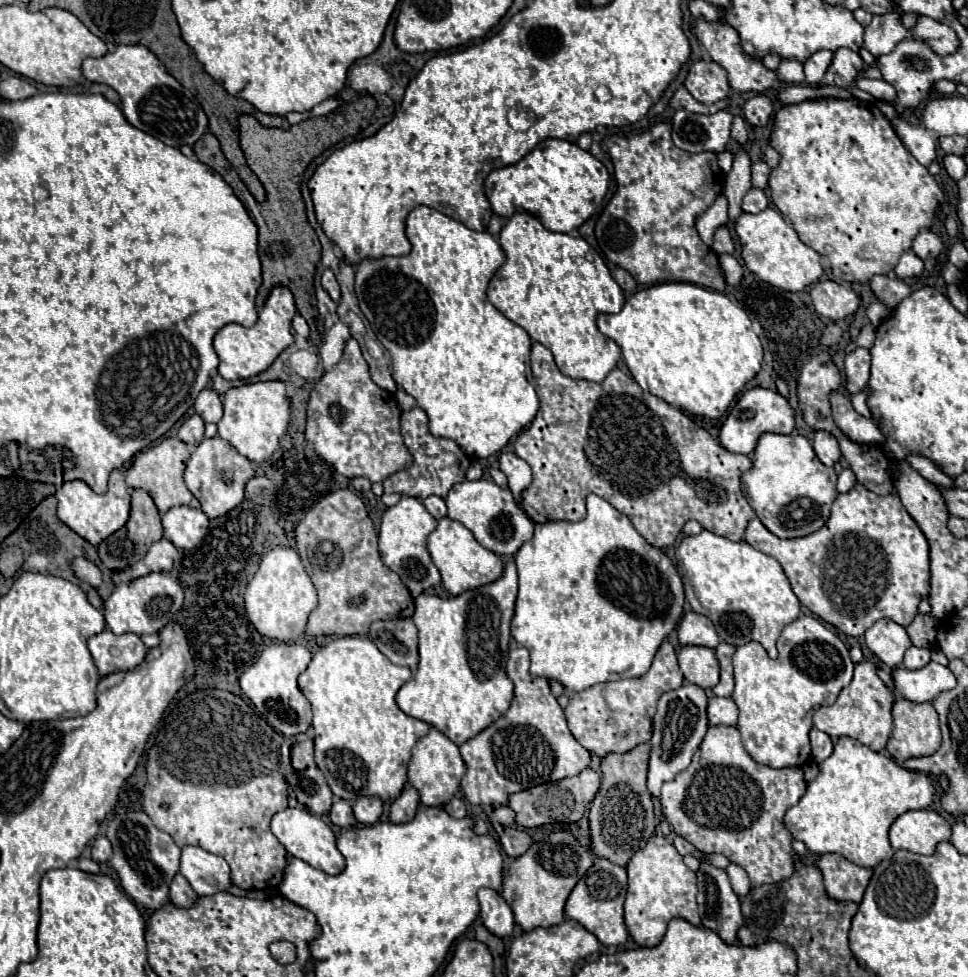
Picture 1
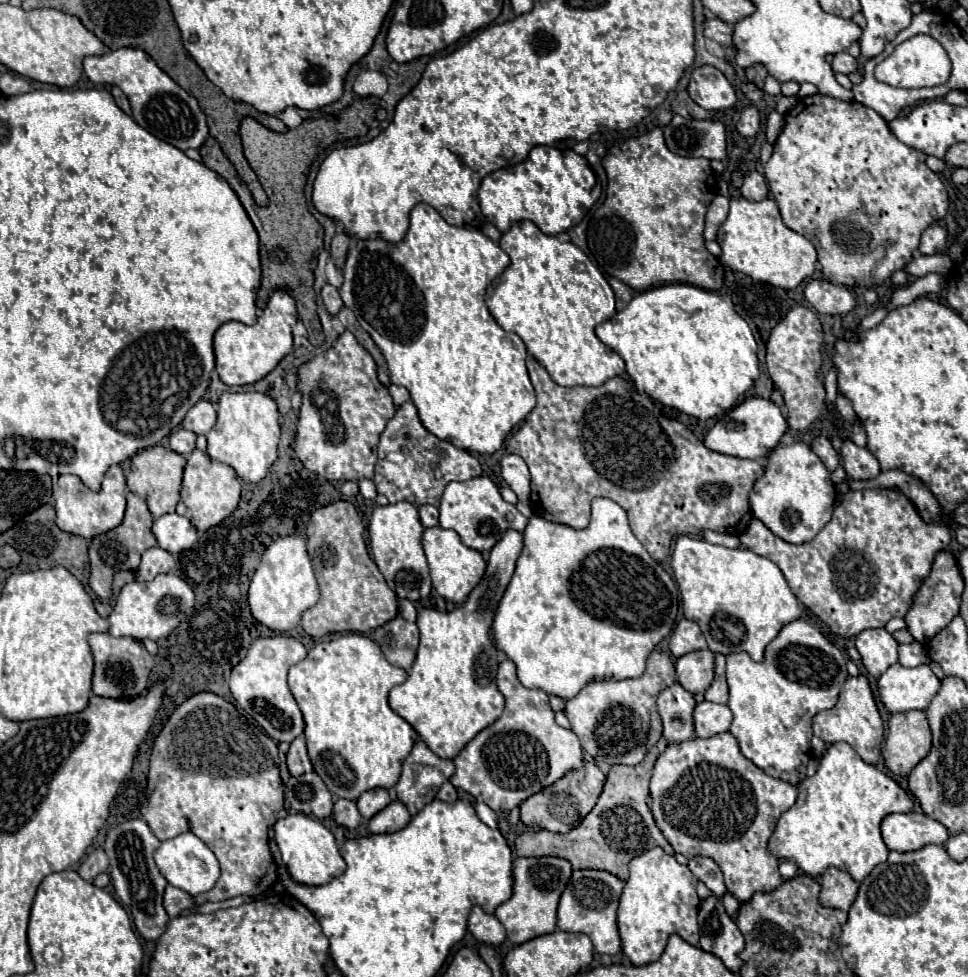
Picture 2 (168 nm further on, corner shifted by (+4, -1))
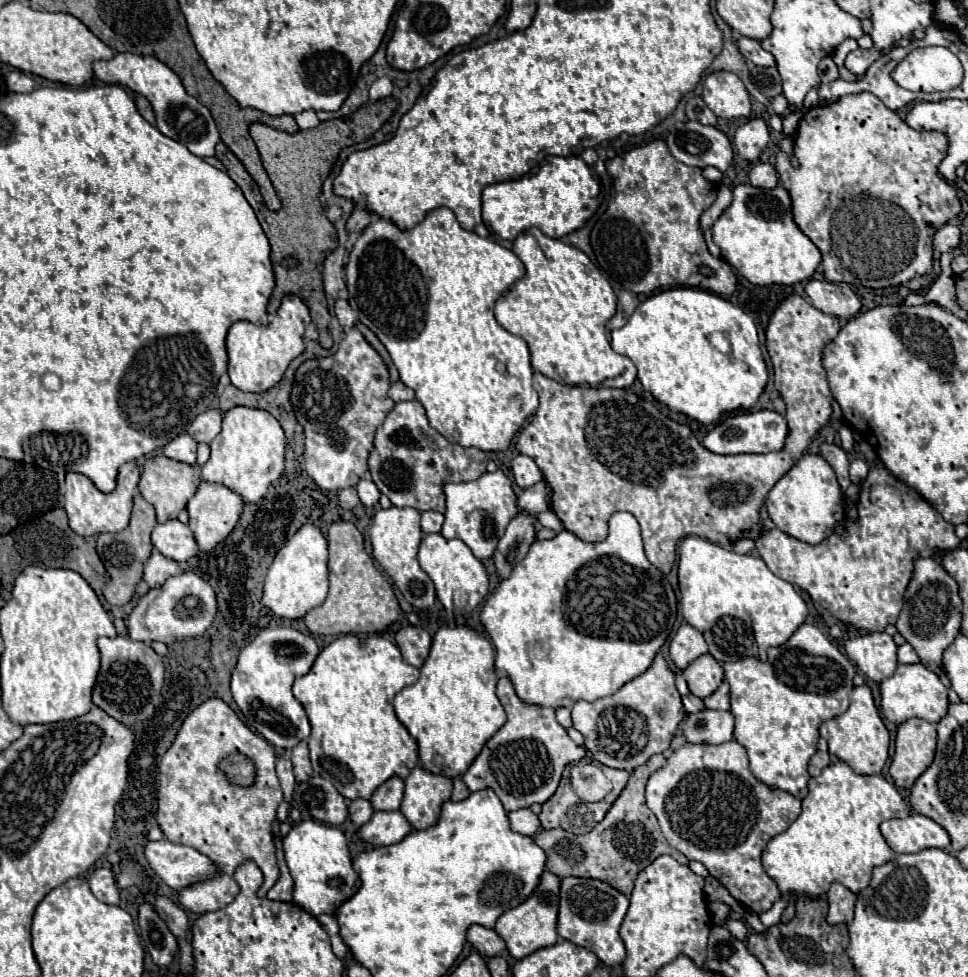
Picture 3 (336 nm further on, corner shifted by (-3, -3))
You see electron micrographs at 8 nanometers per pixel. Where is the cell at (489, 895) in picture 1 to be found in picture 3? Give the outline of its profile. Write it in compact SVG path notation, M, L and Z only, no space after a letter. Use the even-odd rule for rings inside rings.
M471 925L467 929L467 941L483 955L487 957L495 957L499 953L503 953L507 949L505 941L499 937L499 933L495 929L483 927L483 925Z

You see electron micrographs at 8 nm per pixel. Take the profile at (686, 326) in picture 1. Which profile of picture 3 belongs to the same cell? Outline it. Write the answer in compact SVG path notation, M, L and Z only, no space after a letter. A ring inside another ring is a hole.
M677 287L647 297L627 323L611 333L611 347L637 365L643 389L657 401L705 425L723 413L751 409L769 379L755 321L703 289Z

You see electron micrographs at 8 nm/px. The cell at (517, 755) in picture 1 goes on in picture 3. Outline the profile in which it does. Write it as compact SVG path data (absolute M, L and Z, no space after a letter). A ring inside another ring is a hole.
M499 677L497 697L505 707L507 723L485 743L461 779L469 791L493 789L507 811L545 803L555 793L563 769L583 759L587 749L567 735L565 727L555 719L555 709L519 701L509 677Z

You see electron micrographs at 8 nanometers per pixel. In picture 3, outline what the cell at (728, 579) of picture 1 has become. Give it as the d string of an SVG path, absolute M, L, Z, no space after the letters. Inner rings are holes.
M685 537L679 545L679 589L685 621L703 633L709 645L709 653L719 663L739 661L743 657L757 657L765 661L767 647L783 645L809 613L795 587L775 577L761 557L733 553L701 537Z

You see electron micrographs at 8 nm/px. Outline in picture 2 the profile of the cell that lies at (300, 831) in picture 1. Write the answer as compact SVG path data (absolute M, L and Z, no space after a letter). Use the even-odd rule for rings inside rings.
M292 813L284 819L278 819L274 825L274 839L280 847L282 861L286 865L288 875L308 887L328 885L332 879L340 877L346 871L346 863L338 851L338 845L334 841L334 835L314 817L304 813Z

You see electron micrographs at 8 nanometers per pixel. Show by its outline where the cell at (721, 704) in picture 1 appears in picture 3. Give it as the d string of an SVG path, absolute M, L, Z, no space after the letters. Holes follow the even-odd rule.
M705 709L693 715L687 715L683 733L691 743L711 743L719 745L733 739L733 713L731 711L713 711Z

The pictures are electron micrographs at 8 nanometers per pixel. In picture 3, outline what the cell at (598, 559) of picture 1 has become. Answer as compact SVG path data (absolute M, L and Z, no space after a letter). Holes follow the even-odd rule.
M615 511L609 517L609 535L601 543L581 541L565 529L553 539L537 539L527 557L513 567L509 579L503 579L489 597L481 623L495 645L495 669L511 679L515 693L525 703L557 709L573 707L579 699L595 701L613 695L627 681L643 675L667 641L675 617L675 591L669 579L647 559L637 519L627 511ZM579 571L587 571L585 593L579 589Z

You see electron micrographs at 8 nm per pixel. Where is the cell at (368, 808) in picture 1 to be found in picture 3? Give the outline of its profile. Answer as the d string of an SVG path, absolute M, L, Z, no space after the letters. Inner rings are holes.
M391 777L371 795L369 801L375 811L395 811L399 809L401 799L403 799L403 779Z

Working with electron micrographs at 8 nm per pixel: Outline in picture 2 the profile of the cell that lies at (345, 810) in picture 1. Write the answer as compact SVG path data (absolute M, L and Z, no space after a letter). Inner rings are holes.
M338 799L334 803L334 819L338 825L342 827L348 827L348 829L354 829L362 823L362 815L356 807L356 801L350 801L350 799Z

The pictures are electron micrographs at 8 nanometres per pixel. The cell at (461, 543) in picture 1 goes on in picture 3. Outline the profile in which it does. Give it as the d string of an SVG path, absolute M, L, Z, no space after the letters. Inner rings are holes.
M441 533L425 535L419 547L419 563L423 571L433 579L439 601L449 609L471 613L489 591L489 575L483 563L459 539L445 539Z

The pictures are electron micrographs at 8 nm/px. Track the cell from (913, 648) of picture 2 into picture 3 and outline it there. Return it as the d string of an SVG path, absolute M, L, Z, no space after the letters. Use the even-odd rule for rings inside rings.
M903 643L899 647L899 663L919 663L919 657L915 653L915 649L909 645L909 643Z

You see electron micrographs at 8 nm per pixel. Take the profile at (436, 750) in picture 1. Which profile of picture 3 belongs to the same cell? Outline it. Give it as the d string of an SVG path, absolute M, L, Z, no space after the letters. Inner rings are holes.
M417 765L405 779L405 795L401 813L413 829L427 829L437 823L441 805L451 797L453 781L445 775L435 775Z

